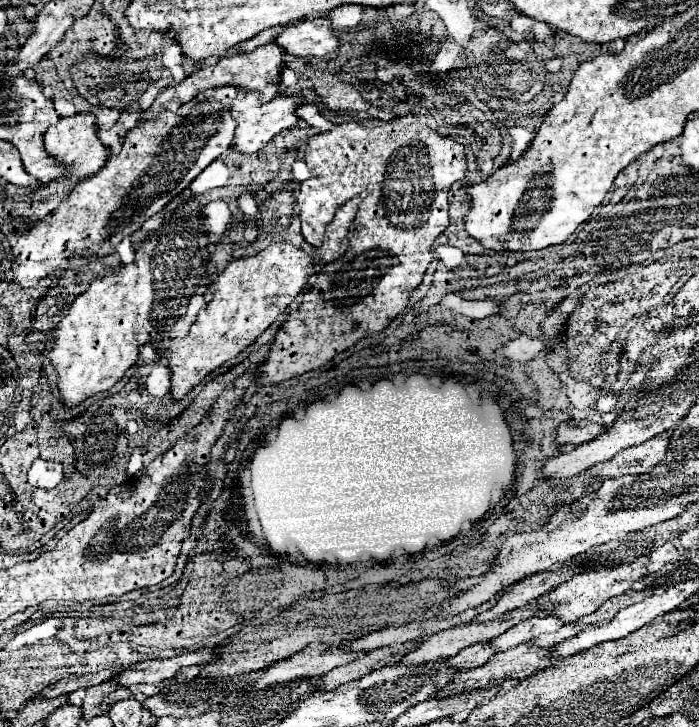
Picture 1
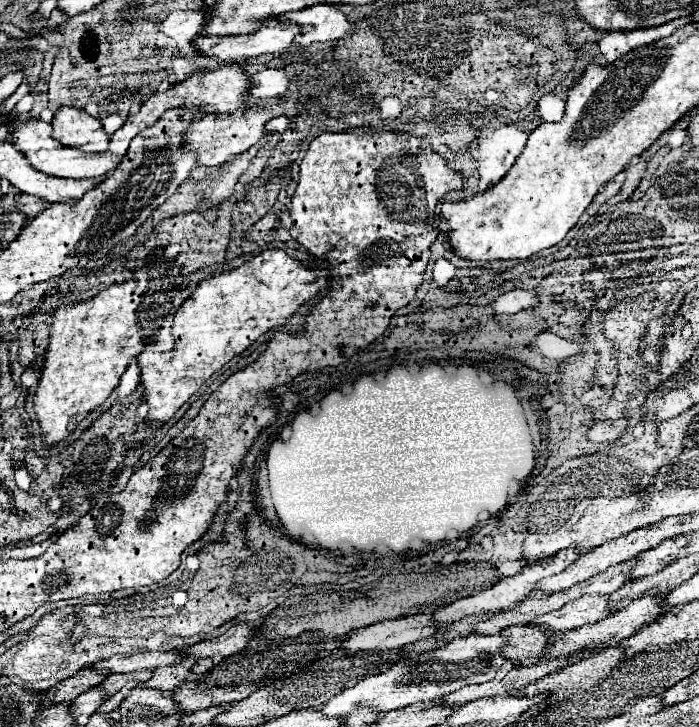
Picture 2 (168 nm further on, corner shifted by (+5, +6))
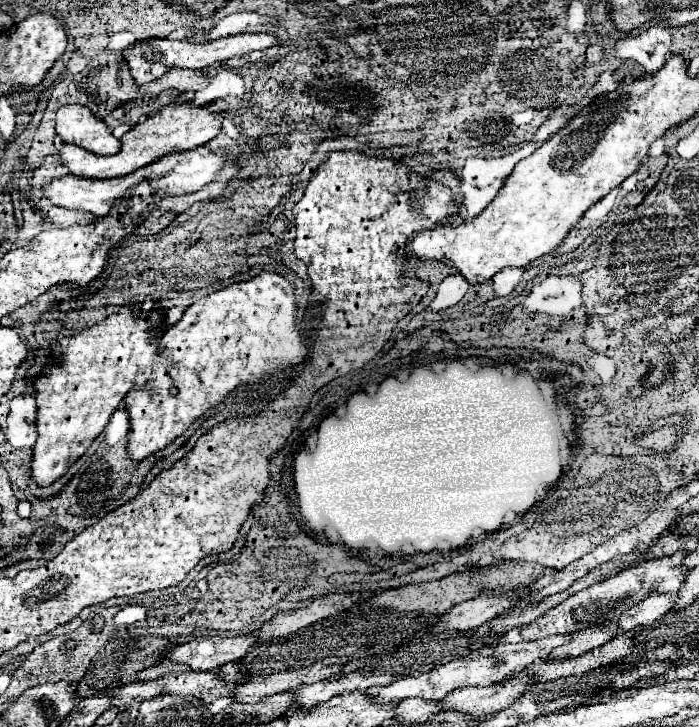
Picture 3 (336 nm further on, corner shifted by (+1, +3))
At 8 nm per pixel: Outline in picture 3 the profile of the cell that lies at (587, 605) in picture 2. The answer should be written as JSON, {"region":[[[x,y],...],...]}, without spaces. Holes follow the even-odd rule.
{"region":[[[650,593],[648,597],[644,597],[642,601],[632,605],[618,617],[618,627],[622,631],[628,631],[638,625],[652,625],[658,617],[662,617],[672,607],[672,603],[674,603],[674,597],[670,595]]]}

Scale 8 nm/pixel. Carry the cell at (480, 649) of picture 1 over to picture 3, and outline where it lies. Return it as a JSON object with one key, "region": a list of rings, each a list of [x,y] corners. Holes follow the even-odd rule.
{"region":[[[607,626],[594,627],[584,629],[584,631],[578,631],[578,633],[570,633],[570,641],[562,647],[556,647],[552,653],[550,653],[550,659],[564,659],[564,657],[574,657],[574,655],[582,655],[606,641],[610,641],[614,637],[616,629]]]}

